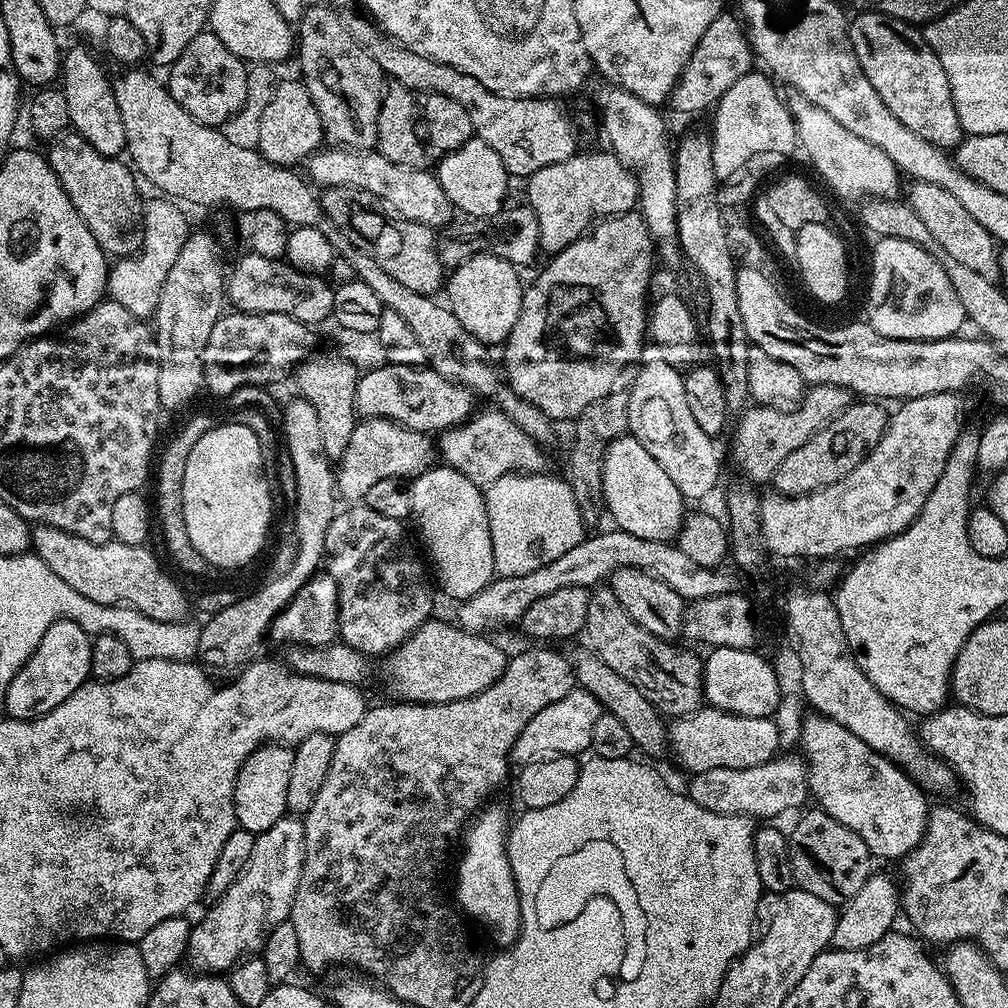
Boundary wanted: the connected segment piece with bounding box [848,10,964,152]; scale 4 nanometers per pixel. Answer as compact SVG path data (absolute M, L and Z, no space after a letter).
M867 10L861 16L852 16L848 25L848 37L852 39L852 49L866 74L870 78L870 86L878 90L878 98L886 102L890 114L894 114L900 122L905 123L914 134L921 135L932 145L944 151L958 147L964 139L964 131L958 122L957 111L954 110L954 98L950 94L950 82L946 78L946 70L942 70L942 62L938 54L926 42L923 31L917 25L893 16L885 16L883 12Z

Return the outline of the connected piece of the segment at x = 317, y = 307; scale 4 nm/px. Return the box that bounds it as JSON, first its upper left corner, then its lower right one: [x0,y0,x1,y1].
[226,251,334,326]

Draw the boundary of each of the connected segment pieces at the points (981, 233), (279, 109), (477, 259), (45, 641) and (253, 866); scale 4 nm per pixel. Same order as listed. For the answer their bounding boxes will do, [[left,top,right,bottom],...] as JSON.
[[906,181,1000,281],[255,79,325,168],[447,252,525,346],[3,620,92,720],[186,814,304,974]]

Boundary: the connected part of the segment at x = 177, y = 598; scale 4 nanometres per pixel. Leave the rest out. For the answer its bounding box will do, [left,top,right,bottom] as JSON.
[31,524,190,622]

